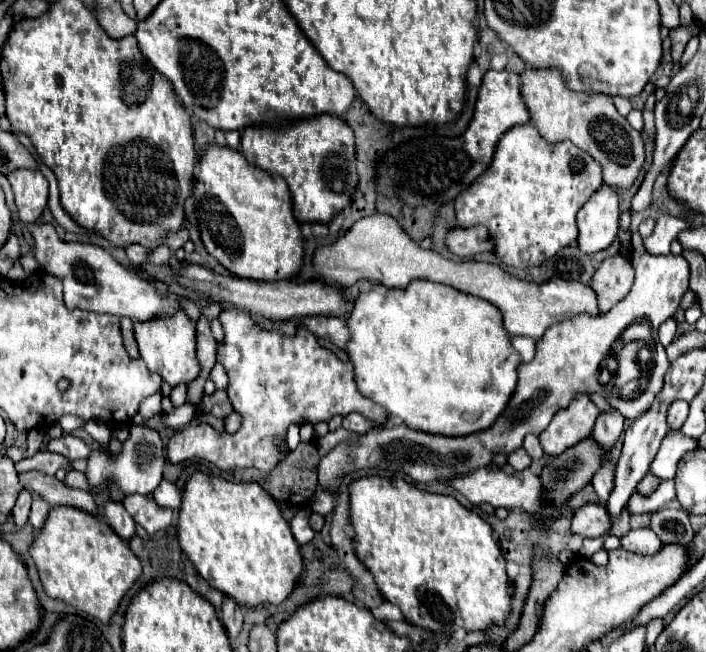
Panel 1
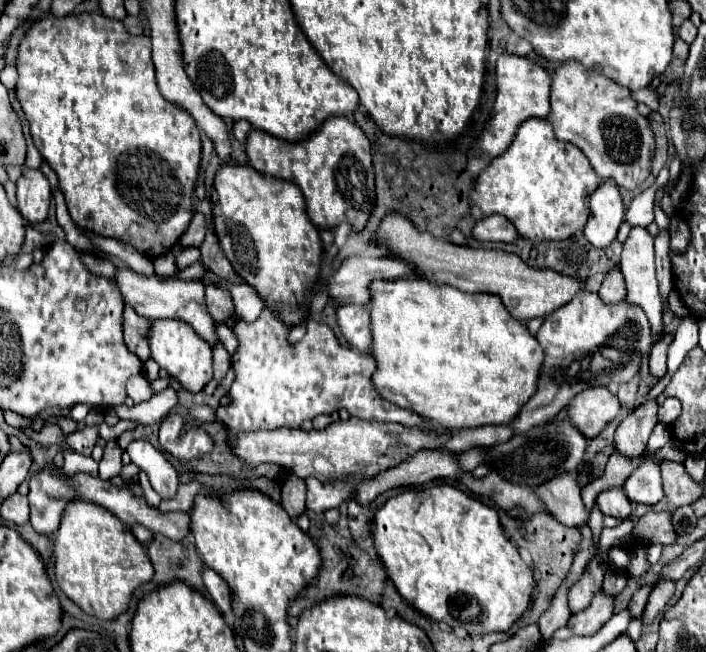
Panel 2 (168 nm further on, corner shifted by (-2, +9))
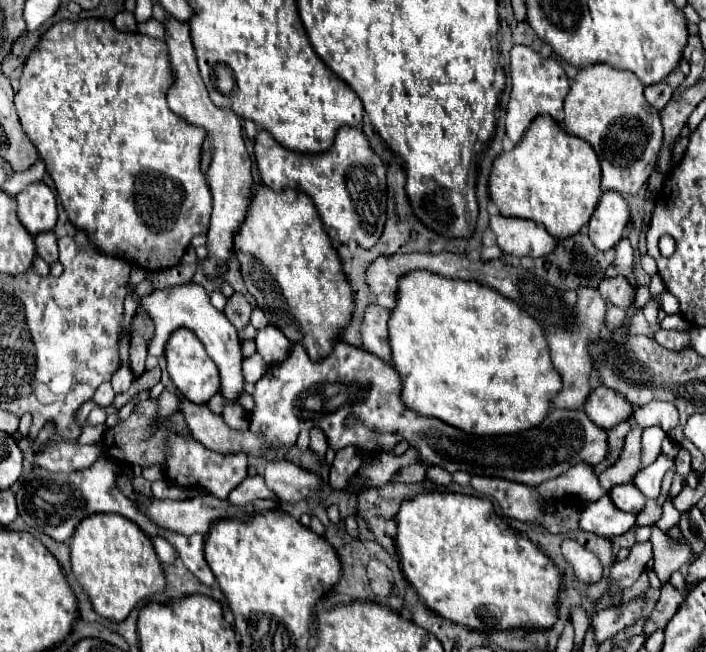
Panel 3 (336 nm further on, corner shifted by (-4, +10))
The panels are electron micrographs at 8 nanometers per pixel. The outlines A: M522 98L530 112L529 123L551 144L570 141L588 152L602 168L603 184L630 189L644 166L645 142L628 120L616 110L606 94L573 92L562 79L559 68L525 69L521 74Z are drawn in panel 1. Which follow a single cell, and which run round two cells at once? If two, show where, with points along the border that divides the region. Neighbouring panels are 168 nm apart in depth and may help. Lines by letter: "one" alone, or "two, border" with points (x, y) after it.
A: one

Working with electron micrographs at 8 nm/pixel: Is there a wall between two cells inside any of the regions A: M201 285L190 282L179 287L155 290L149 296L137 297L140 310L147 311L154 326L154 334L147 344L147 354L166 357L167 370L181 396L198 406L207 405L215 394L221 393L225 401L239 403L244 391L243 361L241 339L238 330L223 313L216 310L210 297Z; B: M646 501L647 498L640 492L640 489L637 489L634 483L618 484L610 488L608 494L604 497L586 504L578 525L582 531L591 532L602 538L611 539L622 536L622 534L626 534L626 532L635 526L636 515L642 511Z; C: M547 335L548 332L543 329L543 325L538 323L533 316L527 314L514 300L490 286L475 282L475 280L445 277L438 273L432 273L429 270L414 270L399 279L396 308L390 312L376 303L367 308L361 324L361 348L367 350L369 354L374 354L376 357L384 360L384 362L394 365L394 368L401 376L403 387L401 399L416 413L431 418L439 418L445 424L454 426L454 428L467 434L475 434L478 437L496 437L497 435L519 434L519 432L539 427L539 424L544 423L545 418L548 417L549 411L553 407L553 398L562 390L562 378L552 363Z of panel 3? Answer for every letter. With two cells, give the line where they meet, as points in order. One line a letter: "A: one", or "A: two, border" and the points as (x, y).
A: two, border (163, 355), (169, 336), (176, 329), (189, 329), (218, 370), (219, 391)
B: two, border (608, 494), (611, 501), (621, 511), (635, 515)
C: two, border (391, 312), (387, 321), (391, 362)

